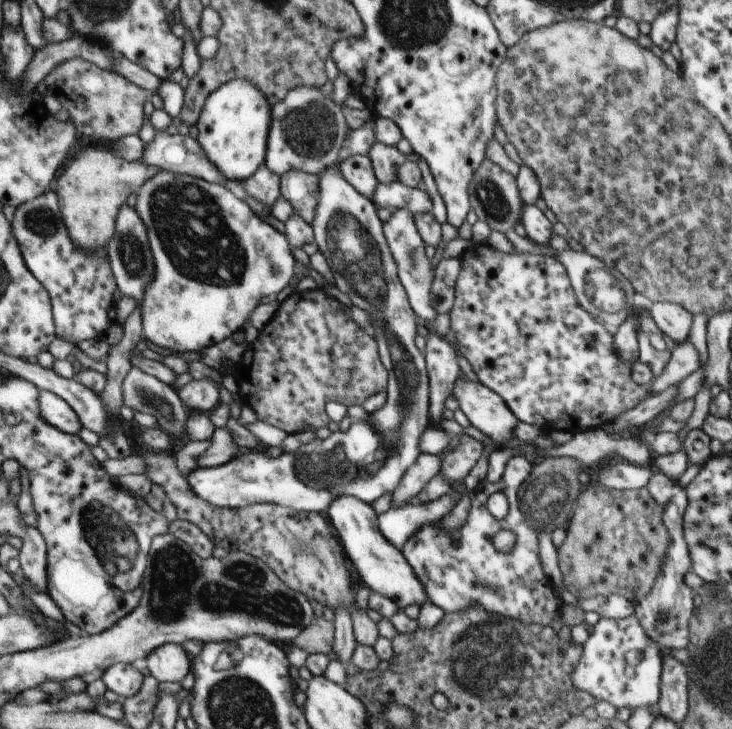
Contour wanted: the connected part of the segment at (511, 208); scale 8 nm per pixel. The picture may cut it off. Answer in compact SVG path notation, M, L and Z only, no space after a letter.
M488 158L484 159L470 181L469 201L479 220L484 220L491 230L506 234L516 224L521 224L524 202L519 193L516 177L502 170Z

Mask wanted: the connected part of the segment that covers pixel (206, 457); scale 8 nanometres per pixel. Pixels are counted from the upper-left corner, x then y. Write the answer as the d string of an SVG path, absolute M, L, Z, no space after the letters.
M227 426L216 428L216 435L210 441L208 450L198 458L198 464L202 468L222 466L238 456L238 447Z

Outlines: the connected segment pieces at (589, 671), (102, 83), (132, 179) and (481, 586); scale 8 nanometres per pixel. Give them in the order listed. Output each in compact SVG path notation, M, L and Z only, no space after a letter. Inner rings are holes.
M635 616L620 620L601 618L594 626L595 630L589 634L587 642L582 645L583 653L575 671L571 674L573 686L580 691L590 693L597 701L606 701L617 709L631 709L656 705L661 693L660 681L663 662L658 644L656 644L642 628Z
M68 59L54 67L45 76L44 82L47 94L56 96L61 108L68 112L69 121L77 125L78 132L88 138L114 142L126 135L137 135L144 125L144 103L150 94L114 71L105 71L84 59Z
M95 146L81 148L66 165L54 191L62 196L62 210L66 212L65 225L72 242L83 251L97 251L113 237L118 211L124 200L137 192L148 179L162 169L144 161L126 162L112 151Z
M512 458L506 465L502 480L498 481L495 486L484 485L477 489L470 504L468 517L456 531L446 532L440 528L439 521L425 524L406 540L401 548L402 554L425 586L429 600L436 606L440 606L445 613L462 612L468 607L479 606L492 615L505 616L507 619L517 620L527 625L537 624L543 627L550 627L554 618L559 617L559 609L563 601L554 590L549 576L544 572L539 555L539 533L530 526L518 500L521 486L530 476L533 465L534 462L530 459ZM494 489L503 491L509 500L508 514L501 519L492 516L487 507L488 495ZM504 529L510 530L515 536L514 547L508 553L496 550L492 543L494 534Z

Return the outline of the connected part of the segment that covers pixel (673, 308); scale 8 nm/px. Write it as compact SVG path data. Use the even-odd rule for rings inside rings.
M656 301L647 303L650 316L676 344L684 343L689 338L693 323L693 314L682 305L672 301Z

